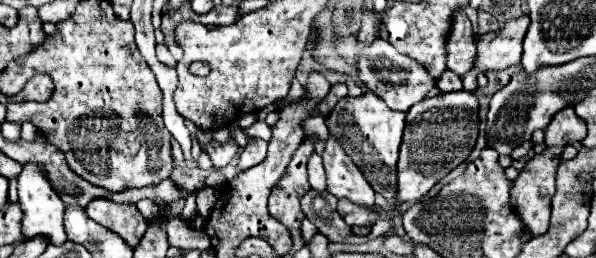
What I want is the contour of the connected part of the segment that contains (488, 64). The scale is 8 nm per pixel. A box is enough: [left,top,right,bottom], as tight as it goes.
[462,16,530,92]

